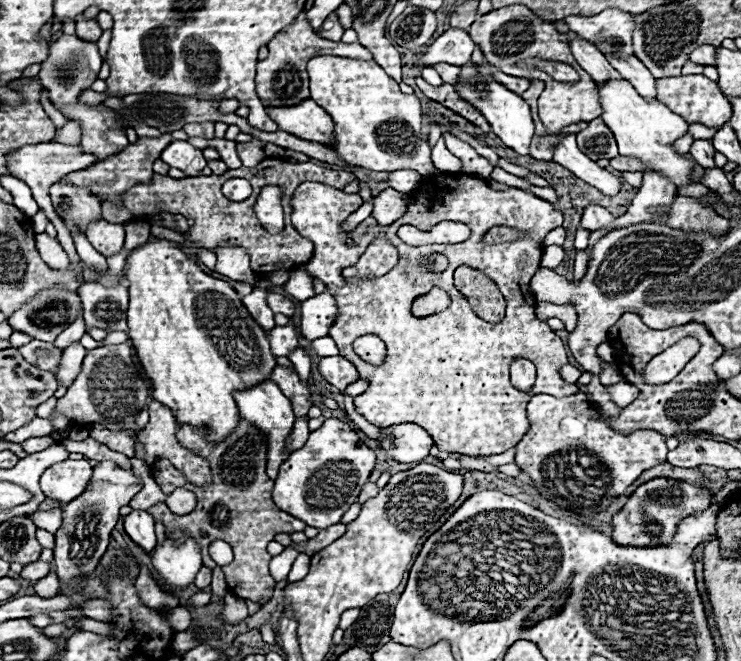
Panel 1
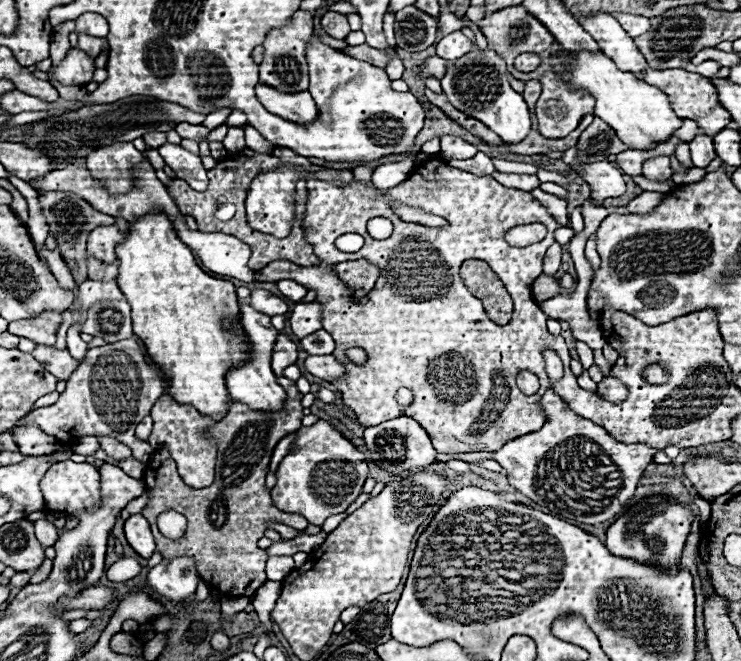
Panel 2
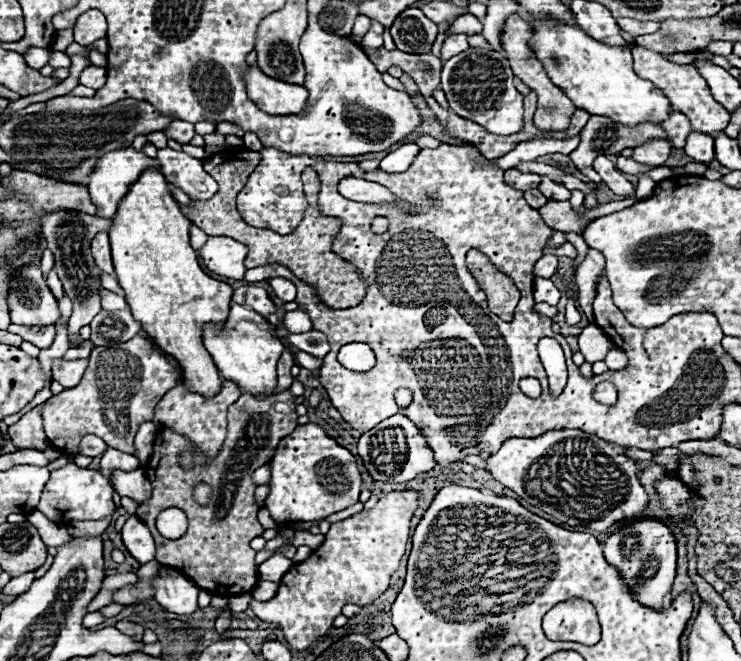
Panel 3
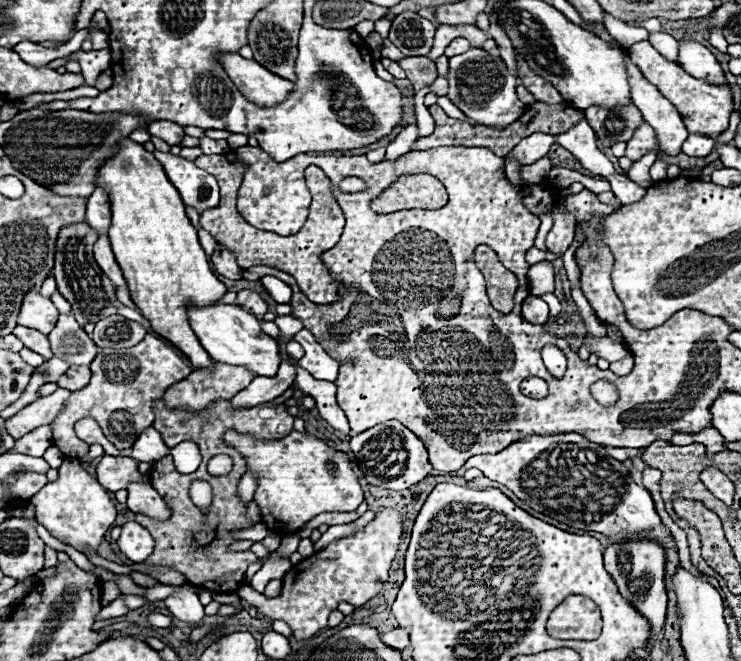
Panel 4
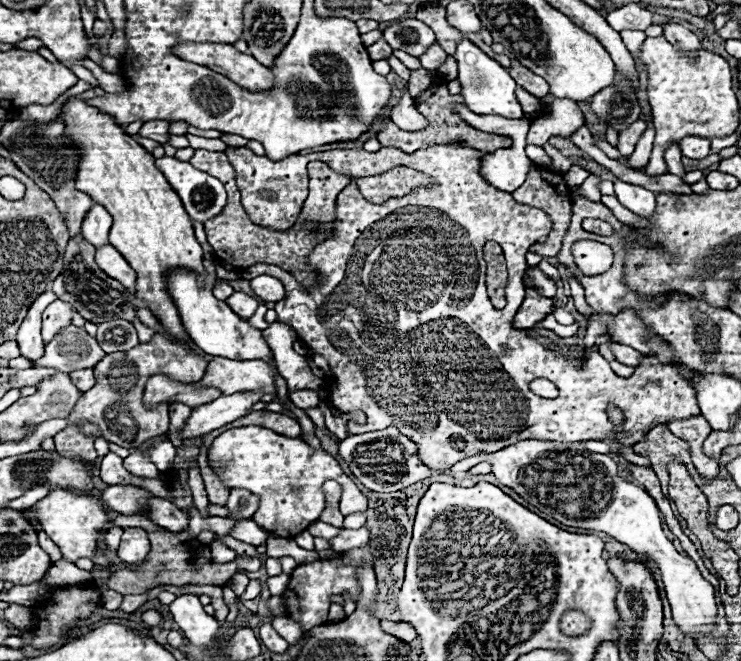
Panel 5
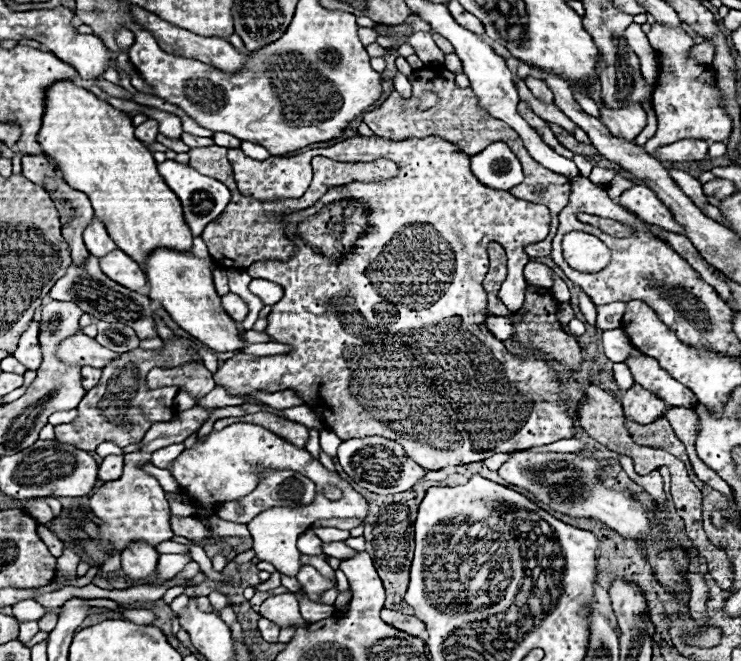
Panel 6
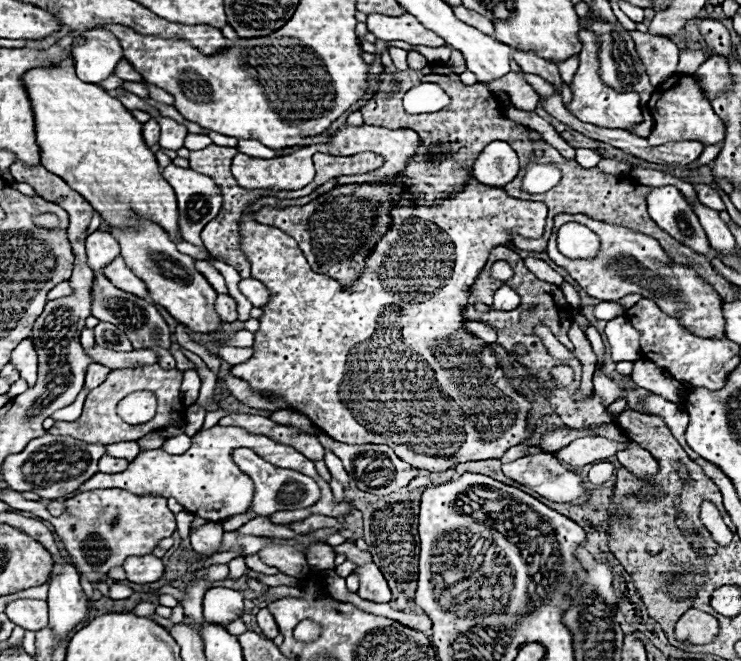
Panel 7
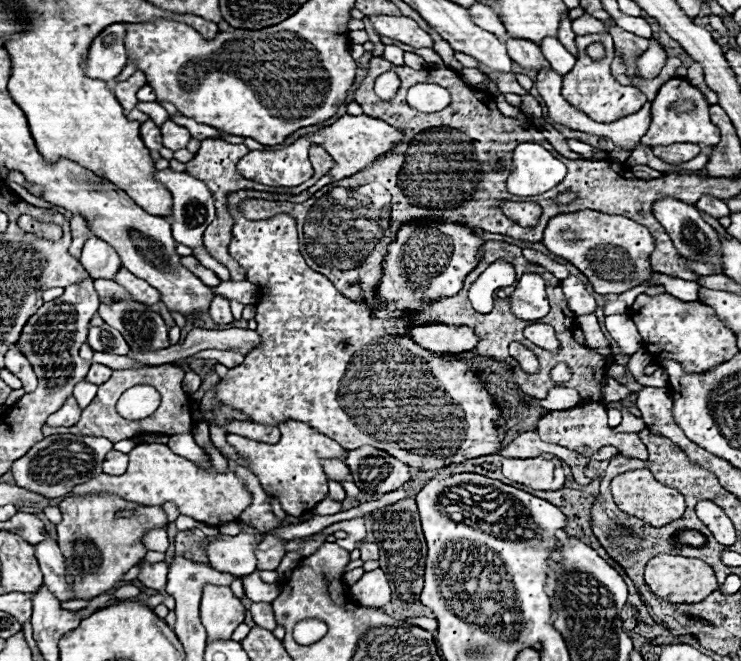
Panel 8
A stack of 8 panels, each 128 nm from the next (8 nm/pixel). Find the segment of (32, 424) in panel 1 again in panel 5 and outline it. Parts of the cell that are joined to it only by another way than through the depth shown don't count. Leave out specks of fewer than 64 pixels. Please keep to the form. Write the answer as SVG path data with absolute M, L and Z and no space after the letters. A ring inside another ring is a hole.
M154 334L150 344L138 344L132 350L126 352L112 352L106 354L96 366L94 376L96 384L88 392L82 392L80 400L76 402L72 414L68 416L68 426L54 436L56 450L62 456L76 456L86 462L94 460L94 438L80 432L78 422L92 422L100 430L100 436L108 442L114 442L122 448L138 448L146 440L160 436L168 430L170 418L168 418L168 404L158 404L156 408L146 408L142 404L142 392L146 386L146 380L158 372L166 374L174 380L184 382L196 382L206 372L206 360L202 354L198 354L192 346L178 342L166 334Z

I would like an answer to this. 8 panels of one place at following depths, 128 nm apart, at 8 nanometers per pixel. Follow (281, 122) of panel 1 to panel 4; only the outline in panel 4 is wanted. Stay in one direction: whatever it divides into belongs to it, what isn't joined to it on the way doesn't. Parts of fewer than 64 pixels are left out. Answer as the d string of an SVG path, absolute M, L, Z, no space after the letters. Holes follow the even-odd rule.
M222 52L216 58L226 74L232 78L236 88L252 102L260 106L274 106L282 102L294 88L286 78L274 76L270 70L262 68L256 60L242 58L238 52Z

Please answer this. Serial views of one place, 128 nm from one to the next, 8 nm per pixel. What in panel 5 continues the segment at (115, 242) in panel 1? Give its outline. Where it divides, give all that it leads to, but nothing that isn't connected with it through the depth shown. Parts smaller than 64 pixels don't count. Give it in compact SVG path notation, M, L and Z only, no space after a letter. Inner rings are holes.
M104 246L96 250L96 264L114 280L118 280L124 288L134 292L136 288L136 272L130 268L126 258L114 248L114 246Z

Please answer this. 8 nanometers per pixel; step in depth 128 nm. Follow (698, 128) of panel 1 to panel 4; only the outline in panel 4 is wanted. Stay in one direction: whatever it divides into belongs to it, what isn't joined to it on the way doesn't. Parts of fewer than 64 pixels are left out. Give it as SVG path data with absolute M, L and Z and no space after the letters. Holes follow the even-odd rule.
M626 48L622 50L624 50L626 74L630 80L632 102L642 112L644 120L654 128L660 152L668 156L678 156L688 136L686 128L682 126L682 116L676 112L676 108L666 98L660 96L660 92L652 84L648 84L648 80L642 76L638 66L630 60Z

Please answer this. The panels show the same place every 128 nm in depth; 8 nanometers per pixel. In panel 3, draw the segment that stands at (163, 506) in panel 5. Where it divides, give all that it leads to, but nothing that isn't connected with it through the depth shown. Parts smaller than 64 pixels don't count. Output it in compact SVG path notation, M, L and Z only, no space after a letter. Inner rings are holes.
M138 468L134 472L118 470L118 472L112 472L112 476L114 476L112 484L120 496L130 496L138 504L142 504L146 498L150 498L152 484L150 484L150 480L146 480L142 468Z

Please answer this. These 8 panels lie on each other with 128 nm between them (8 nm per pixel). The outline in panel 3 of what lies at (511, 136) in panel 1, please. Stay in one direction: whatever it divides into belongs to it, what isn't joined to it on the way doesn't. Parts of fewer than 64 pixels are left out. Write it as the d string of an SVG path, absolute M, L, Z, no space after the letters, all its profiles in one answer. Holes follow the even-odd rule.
M468 48L458 56L452 56L442 66L442 90L448 98L450 108L464 116L466 120L474 120L484 126L492 134L510 136L522 128L522 94L514 88L514 74L510 70L508 60L496 52L486 48Z

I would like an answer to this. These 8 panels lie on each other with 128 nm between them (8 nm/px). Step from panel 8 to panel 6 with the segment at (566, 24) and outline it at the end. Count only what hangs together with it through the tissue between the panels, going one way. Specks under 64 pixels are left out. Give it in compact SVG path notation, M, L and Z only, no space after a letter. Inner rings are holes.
M572 86L573 97L576 102L580 105L582 110L591 116L600 119L600 112L597 104L589 97L584 95L578 88Z

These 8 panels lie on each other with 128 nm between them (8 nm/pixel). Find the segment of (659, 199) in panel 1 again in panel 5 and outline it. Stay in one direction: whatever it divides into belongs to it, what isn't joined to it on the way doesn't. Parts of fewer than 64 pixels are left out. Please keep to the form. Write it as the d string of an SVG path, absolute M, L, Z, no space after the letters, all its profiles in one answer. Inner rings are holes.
M638 118L634 124L630 124L626 130L622 130L618 134L618 144L616 148L620 150L622 156L630 156L634 152L634 146L638 142L638 138L642 136L642 132L646 130L646 122L642 118Z

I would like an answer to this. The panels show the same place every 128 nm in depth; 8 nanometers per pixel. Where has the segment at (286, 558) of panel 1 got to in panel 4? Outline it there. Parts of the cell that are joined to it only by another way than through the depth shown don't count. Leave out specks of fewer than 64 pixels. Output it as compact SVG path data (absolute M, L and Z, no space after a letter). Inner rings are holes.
M272 552L270 556L268 556L268 560L264 562L264 566L254 574L254 578L250 580L250 586L256 590L256 592L264 592L264 588L266 588L266 584L270 582L270 580L274 580L274 578L282 578L288 570L290 570L290 560L286 560L286 558L278 558L276 556L276 552Z

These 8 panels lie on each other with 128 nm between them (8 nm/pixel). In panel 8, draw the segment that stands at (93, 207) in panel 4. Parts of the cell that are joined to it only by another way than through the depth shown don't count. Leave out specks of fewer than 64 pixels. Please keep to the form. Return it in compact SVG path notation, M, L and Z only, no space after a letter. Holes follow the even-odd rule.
M90 236L86 240L80 262L92 278L112 280L120 268L120 258L116 250L110 244L106 244L104 240L98 240L96 236Z

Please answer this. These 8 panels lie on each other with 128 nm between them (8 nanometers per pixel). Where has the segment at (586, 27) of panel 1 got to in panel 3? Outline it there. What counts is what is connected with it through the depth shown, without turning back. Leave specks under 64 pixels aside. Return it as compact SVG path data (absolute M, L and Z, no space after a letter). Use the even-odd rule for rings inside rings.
M622 18L618 20L620 22L620 28L634 34L634 36L640 36L640 34L654 34L658 30L658 22L638 22L638 20L630 20L630 18Z

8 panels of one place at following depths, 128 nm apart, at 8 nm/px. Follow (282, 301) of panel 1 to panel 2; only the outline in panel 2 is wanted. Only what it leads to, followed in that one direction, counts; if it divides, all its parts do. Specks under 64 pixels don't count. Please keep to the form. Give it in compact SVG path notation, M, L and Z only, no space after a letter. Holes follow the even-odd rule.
M252 290L250 306L258 308L258 312L266 312L268 316L278 316L288 312L288 306L278 296L270 294L268 290Z

